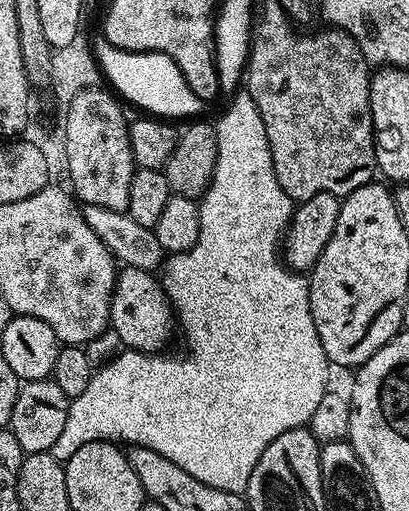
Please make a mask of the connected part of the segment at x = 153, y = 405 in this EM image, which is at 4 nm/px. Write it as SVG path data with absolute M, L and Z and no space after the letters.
M282 187L279 191L218 191L218 195L202 196L200 201L206 204L206 211L200 207L198 209L200 233L198 234L198 244L191 249L194 255L189 255L187 251L186 259L177 259L175 255L170 255L169 257L174 260L174 267L170 267L170 279L164 275L160 279L163 287L170 283L170 292L166 294L168 298L174 295L170 300L170 306L178 303L177 307L182 307L182 316L178 319L186 319L184 327L190 327L190 335L185 339L194 339L194 347L198 347L198 359L202 359L202 363L182 363L178 357L166 357L163 363L146 363L146 359L138 359L138 351L129 349L122 351L126 359L121 359L119 354L115 354L113 357L118 363L114 362L112 358L110 361L114 367L103 362L102 366L106 368L106 371L98 367L92 381L88 381L88 387L84 389L84 393L80 393L80 397L70 400L64 429L60 429L60 437L56 437L56 445L52 445L50 450L52 457L63 461L68 460L72 457L72 453L76 453L76 449L80 445L91 443L101 437L107 441L121 441L126 445L152 449L156 453L160 453L160 457L168 457L168 461L180 465L180 469L184 469L184 473L192 473L192 477L196 477L196 481L200 481L204 485L212 485L212 489L242 495L248 485L248 477L252 477L252 469L256 469L256 461L260 461L260 457L268 449L268 445L272 441L276 441L276 437L280 437L285 431L296 427L306 427L309 424L316 407L328 394L326 385L328 370L324 367L326 354L324 345L320 345L320 333L316 333L316 321L302 319L302 315L298 315L298 311L294 311L294 315L290 315L290 311L286 311L286 307L290 307L290 303L282 303L282 273L286 267L280 262L279 256L278 259L274 256L274 246L276 248L279 246L280 236L287 224L291 222L291 219L286 216L286 201L289 198L290 195L284 193Z

